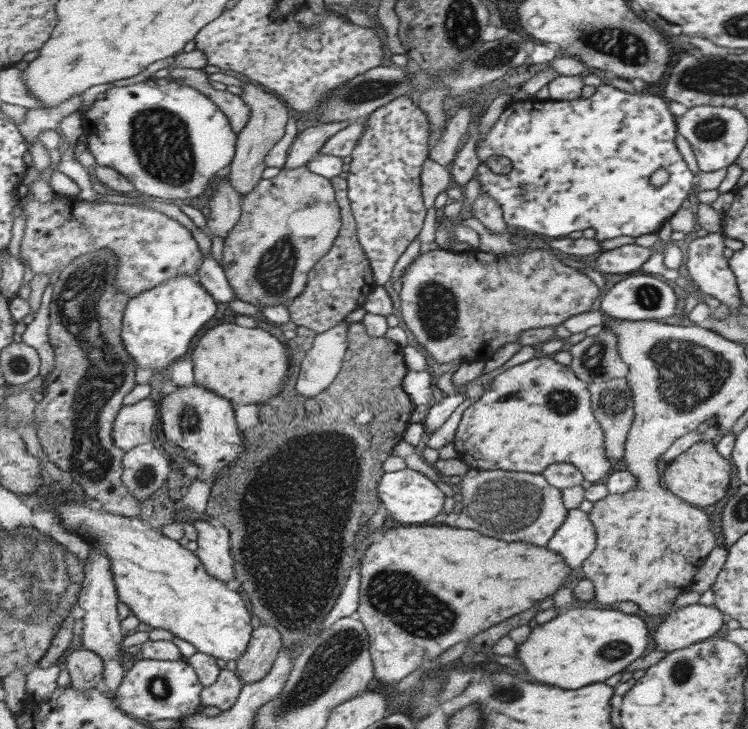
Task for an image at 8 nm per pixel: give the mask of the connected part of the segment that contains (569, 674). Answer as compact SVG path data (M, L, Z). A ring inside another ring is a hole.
M576 604L555 620L535 628L529 642L521 644L519 658L529 668L529 674L545 684L577 690L605 682L607 678L631 666L649 646L647 626L641 618L614 608L579 607Z

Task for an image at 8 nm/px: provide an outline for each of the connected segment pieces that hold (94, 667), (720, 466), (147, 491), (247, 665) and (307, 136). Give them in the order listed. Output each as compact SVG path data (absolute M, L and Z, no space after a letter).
M76 650L62 660L71 676L72 686L80 690L93 690L105 676L103 658L94 650Z
M698 441L675 458L666 459L661 465L663 485L677 498L694 507L709 506L725 496L731 476L731 464L716 452L713 442Z
M149 442L127 451L124 456L124 473L122 476L125 486L128 486L139 500L146 499L165 484L165 480L171 472L171 461L171 458L167 458L166 452L161 452L159 448L155 448L155 444Z
M261 624L252 632L252 641L241 658L235 661L236 677L244 684L251 684L266 677L283 648L280 630Z
M335 121L305 129L292 144L285 167L299 168L307 165L332 136L345 130L349 125L349 122Z

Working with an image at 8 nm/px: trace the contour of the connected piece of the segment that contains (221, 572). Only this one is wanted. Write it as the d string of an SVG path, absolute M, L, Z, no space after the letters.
M205 520L194 521L198 531L196 555L204 562L210 575L229 585L235 578L235 560L231 556L231 534L227 528L213 526Z

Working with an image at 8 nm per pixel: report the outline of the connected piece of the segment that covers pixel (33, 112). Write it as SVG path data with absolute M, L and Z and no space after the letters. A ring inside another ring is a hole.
M78 94L57 108L29 108L25 113L25 121L21 123L21 135L23 138L29 139L30 146L34 146L39 132L51 129L59 130L61 120L76 112L77 108L81 106L81 102L83 102L83 96Z

